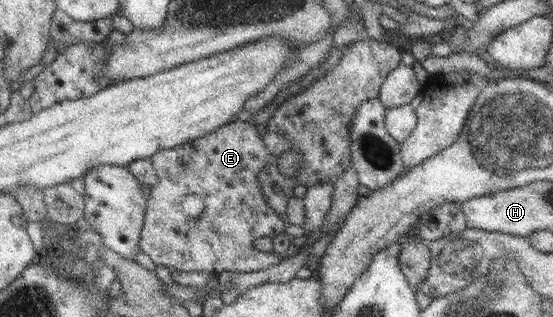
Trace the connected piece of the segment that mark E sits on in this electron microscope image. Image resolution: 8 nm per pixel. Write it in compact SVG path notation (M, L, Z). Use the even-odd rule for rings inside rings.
M241 120L227 123L226 125L220 126L216 131L209 133L208 135L200 136L198 139L183 143L182 145L173 147L172 149L165 149L157 151L152 157L150 157L153 165L153 169L158 175L158 182L151 187L151 194L147 199L147 206L145 211L145 220L143 228L140 234L139 249L145 253L154 264L160 264L168 266L173 271L205 271L219 273L221 271L233 271L235 273L250 273L252 271L262 271L268 267L278 265L283 261L283 257L276 252L262 252L258 251L254 247L256 239L260 239L260 236L276 236L280 235L280 232L286 231L286 218L276 215L276 212L269 208L267 199L264 199L262 192L260 191L258 184L258 175L264 171L264 167L268 167L277 161L277 158L268 153L268 149L262 141L261 130L257 129L254 124ZM187 195L197 195L203 199L205 203L204 213L196 219L189 218L184 213L183 201Z

